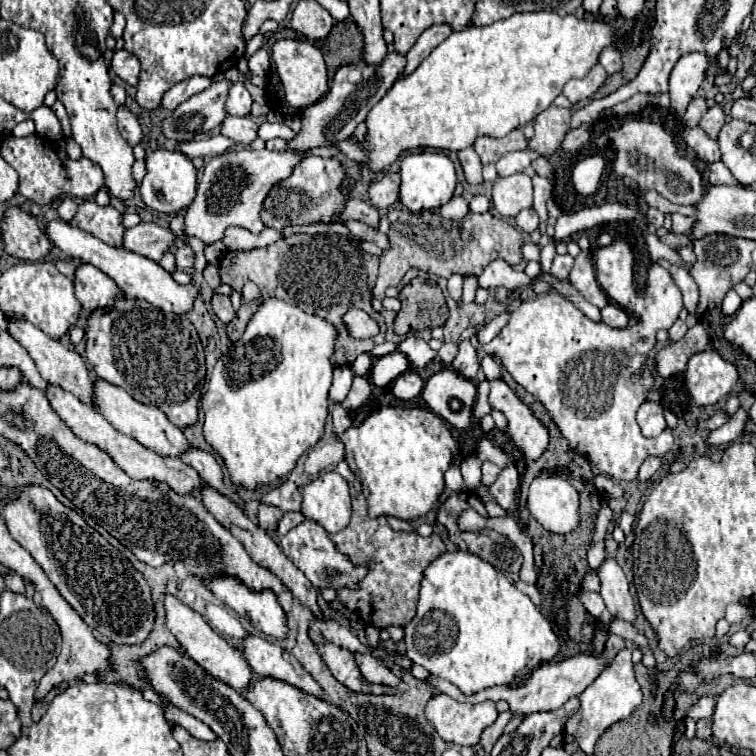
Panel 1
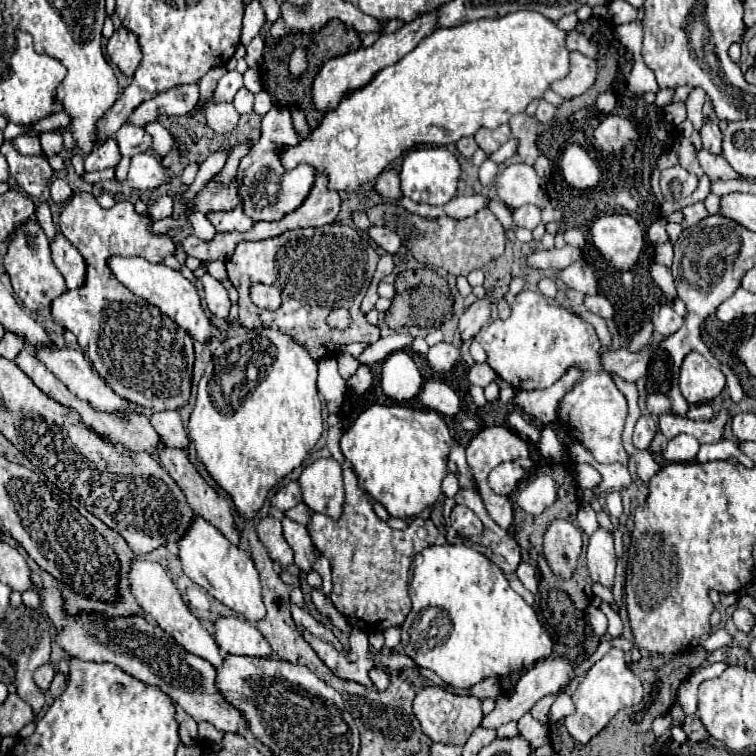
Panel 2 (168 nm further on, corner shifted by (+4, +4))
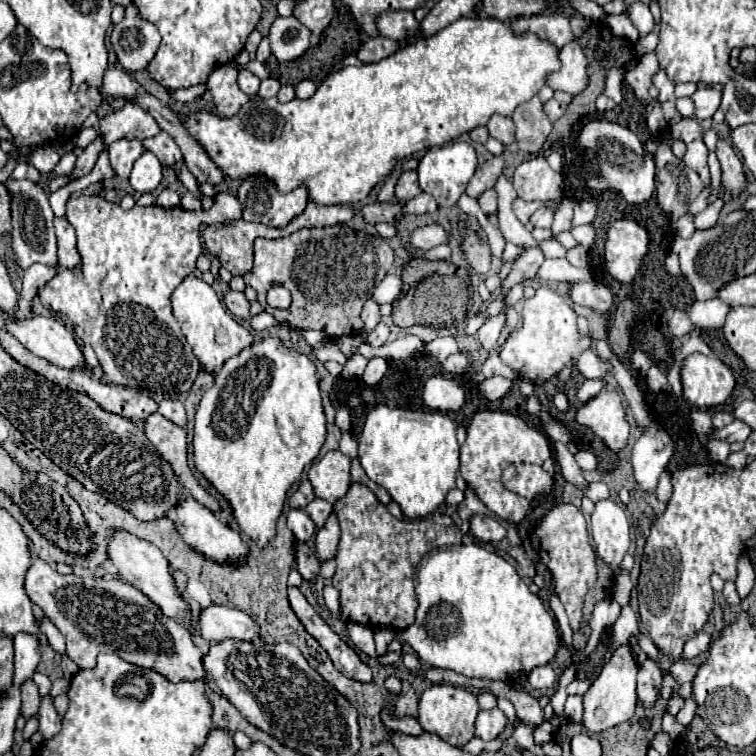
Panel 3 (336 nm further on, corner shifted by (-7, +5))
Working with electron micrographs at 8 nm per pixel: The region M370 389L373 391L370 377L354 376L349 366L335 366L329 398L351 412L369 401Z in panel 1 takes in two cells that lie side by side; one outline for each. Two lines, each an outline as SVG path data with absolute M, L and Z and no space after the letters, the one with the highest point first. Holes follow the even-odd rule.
M335 366L332 386L329 390L330 401L335 404L344 401L350 392L353 380L354 373L352 373L349 366Z
M354 376L350 392L339 405L342 405L347 412L355 411L369 401L369 398L373 395L370 389L373 391L370 377Z

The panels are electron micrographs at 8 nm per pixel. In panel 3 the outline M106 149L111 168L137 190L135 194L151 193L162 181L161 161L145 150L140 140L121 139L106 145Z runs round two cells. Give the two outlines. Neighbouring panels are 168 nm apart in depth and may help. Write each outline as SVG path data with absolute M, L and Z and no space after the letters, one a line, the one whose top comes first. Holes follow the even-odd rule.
M126 140L112 142L106 145L107 154L109 154L109 162L111 168L119 178L123 180L129 179L132 167L135 165L137 158L146 152L140 140Z
M143 152L135 165L132 167L131 175L126 184L131 184L136 191L135 194L151 193L162 181L162 163L152 152Z

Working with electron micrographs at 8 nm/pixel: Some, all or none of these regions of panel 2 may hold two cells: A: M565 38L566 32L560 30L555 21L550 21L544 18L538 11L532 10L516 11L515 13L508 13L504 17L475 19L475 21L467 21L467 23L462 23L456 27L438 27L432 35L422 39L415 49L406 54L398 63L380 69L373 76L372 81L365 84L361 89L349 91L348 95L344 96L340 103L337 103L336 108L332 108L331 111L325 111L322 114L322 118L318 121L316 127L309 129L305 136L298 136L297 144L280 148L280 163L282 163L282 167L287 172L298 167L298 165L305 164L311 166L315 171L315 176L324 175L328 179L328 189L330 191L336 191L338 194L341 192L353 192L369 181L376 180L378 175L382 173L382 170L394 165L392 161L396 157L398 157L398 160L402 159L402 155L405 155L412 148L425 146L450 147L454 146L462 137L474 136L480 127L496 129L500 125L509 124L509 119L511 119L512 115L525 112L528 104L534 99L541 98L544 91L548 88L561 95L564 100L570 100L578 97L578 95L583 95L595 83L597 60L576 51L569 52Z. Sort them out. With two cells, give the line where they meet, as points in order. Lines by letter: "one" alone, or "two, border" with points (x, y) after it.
A: two, border (569, 52), (568, 72), (561, 78), (557, 78), (550, 87)

